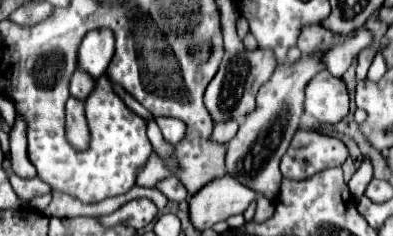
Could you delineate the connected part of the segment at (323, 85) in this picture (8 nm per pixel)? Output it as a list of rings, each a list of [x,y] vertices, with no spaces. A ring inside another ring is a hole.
[[[321,70],[305,88],[305,114],[323,124],[337,124],[349,112],[349,94],[341,78]]]

